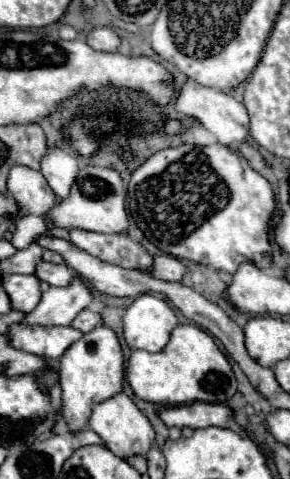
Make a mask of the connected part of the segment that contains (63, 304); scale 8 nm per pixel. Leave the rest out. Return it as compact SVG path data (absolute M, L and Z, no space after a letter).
M75 278L67 288L49 288L43 292L39 306L29 312L21 322L31 326L69 326L71 320L91 304L91 288Z

